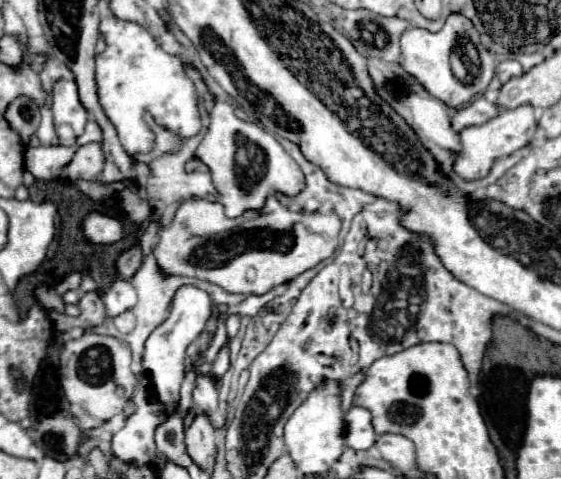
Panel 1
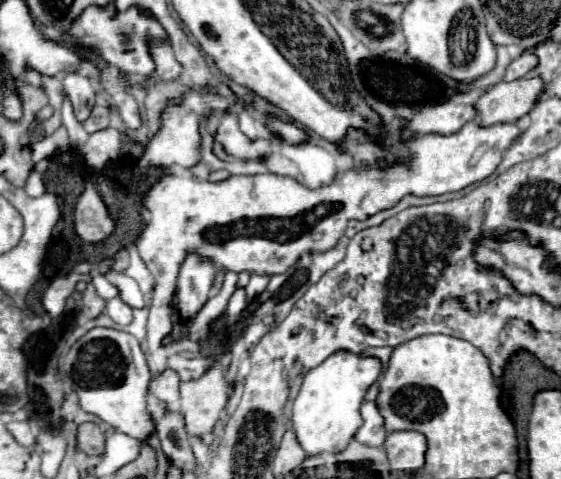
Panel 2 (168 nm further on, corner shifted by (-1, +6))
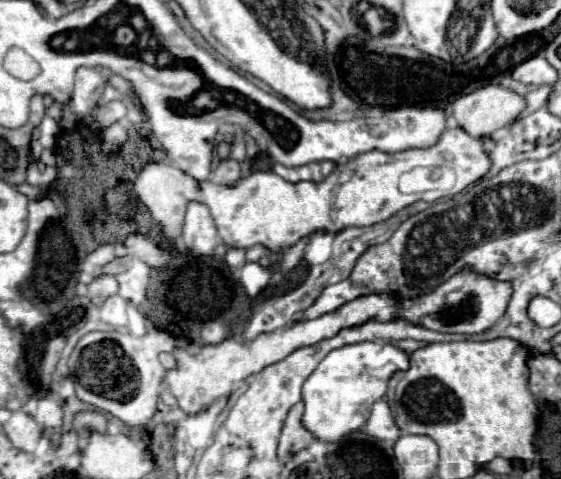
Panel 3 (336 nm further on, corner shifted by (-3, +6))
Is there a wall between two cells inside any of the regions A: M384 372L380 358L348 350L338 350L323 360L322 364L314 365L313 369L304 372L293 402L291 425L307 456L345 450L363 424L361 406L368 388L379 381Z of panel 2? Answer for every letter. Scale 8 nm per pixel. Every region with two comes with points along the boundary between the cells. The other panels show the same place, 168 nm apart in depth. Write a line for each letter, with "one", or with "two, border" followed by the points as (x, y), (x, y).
A: one

